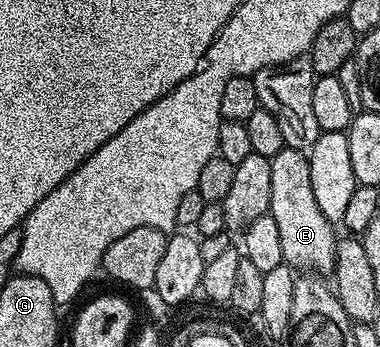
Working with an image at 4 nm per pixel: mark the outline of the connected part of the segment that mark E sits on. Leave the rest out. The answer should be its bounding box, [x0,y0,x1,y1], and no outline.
[268,147,337,277]

